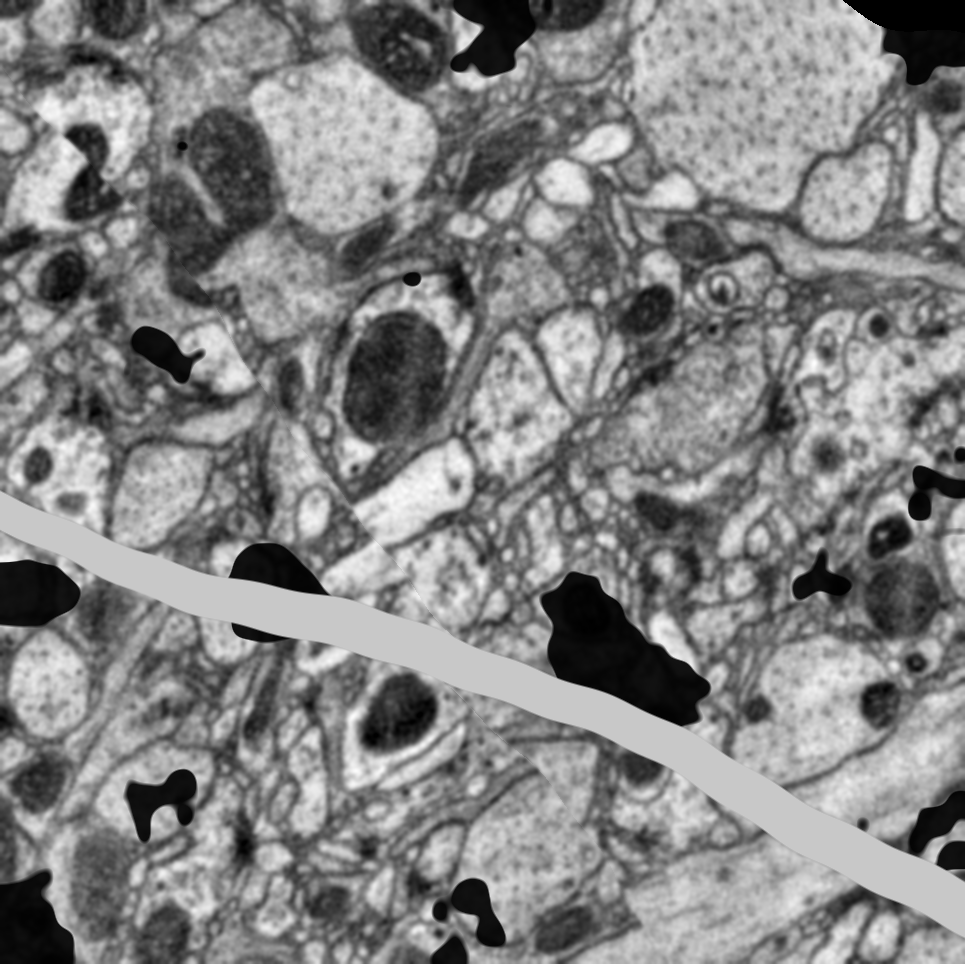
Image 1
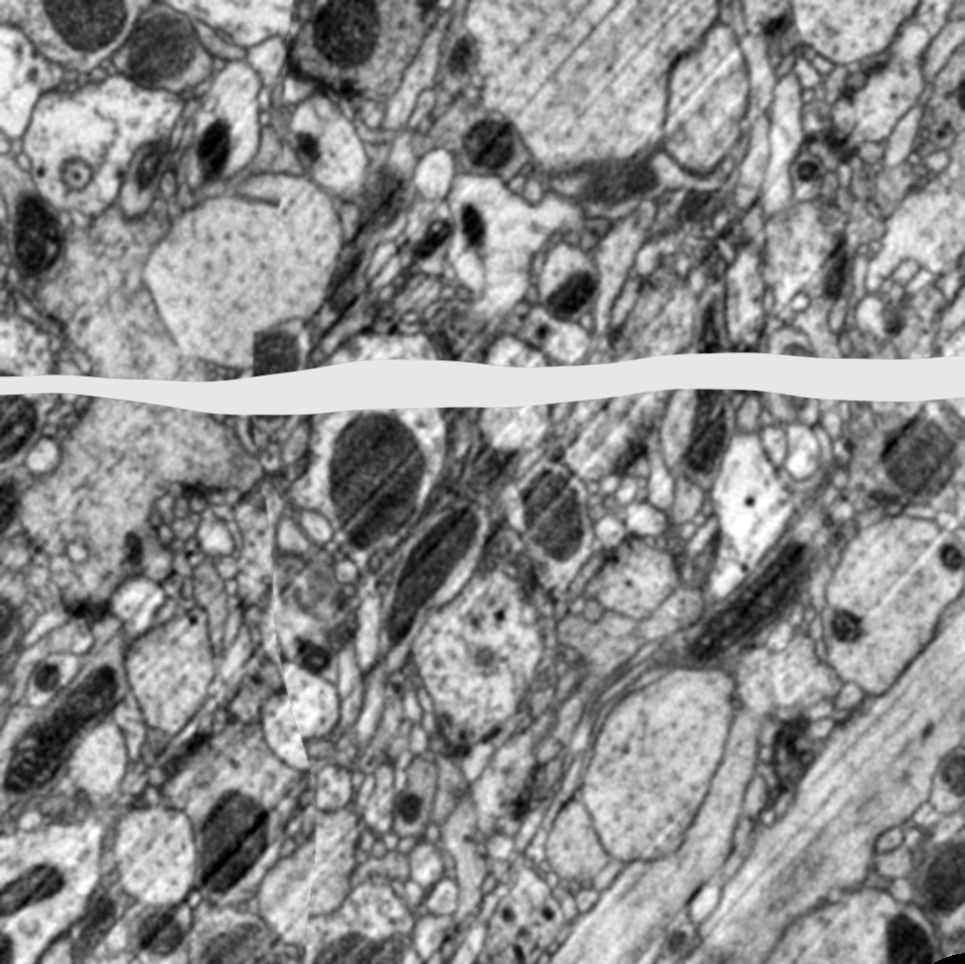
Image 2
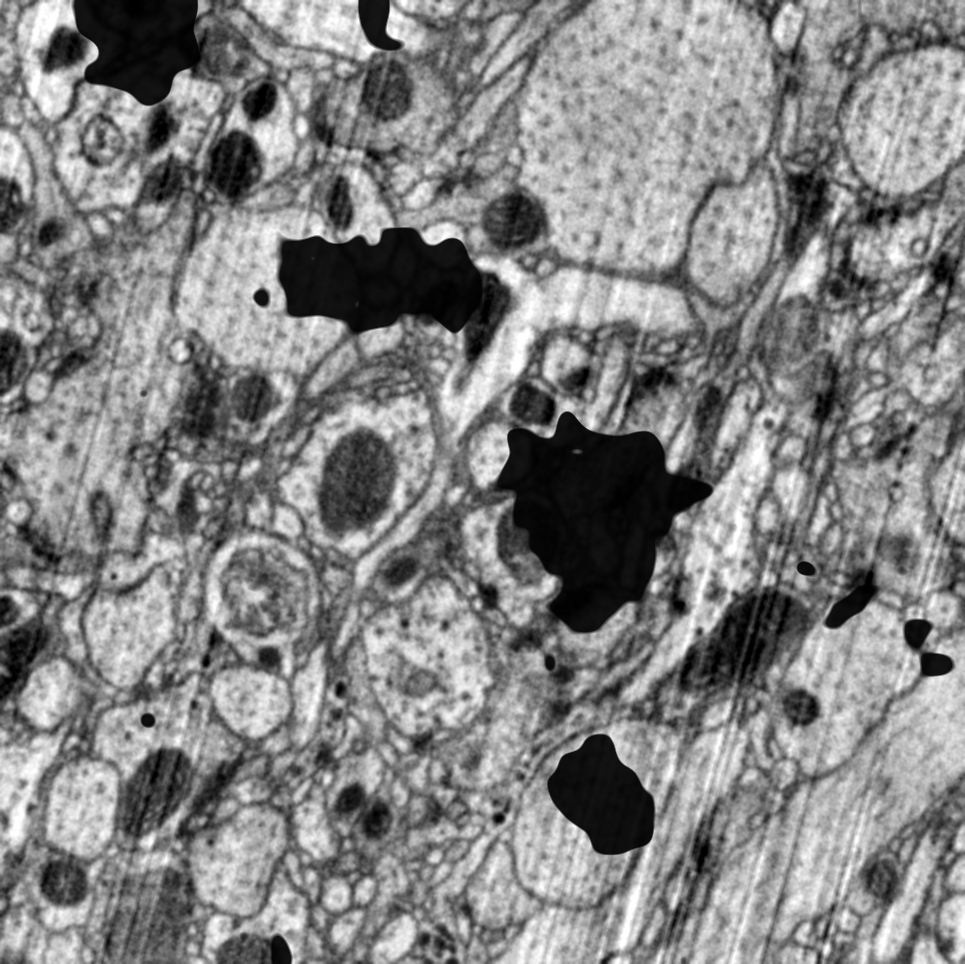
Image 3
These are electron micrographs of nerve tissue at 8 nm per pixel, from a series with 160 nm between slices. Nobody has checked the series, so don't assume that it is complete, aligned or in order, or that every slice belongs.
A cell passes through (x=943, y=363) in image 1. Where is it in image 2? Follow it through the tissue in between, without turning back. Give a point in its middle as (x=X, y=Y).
(x=805, y=254)

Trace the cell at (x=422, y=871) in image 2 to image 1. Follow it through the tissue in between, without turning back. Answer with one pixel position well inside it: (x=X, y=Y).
(x=304, y=762)

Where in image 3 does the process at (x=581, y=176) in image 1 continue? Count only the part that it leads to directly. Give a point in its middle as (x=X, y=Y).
(x=506, y=310)

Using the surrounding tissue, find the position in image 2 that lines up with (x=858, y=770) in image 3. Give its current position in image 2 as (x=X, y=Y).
(x=914, y=681)

